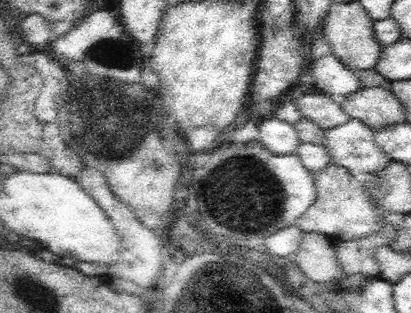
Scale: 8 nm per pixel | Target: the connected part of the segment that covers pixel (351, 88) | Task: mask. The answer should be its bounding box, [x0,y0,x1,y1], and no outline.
[310,54,362,98]

